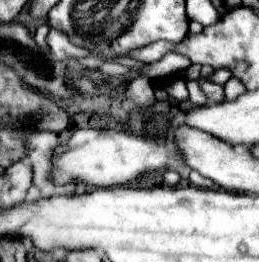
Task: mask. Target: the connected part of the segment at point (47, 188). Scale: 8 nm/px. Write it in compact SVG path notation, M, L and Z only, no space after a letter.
M35 132L27 136L29 152L33 154L33 184L41 190L41 196L59 196L59 194L75 194L79 188L73 184L55 186L47 174L51 172L51 156L59 142L59 136L53 132Z

